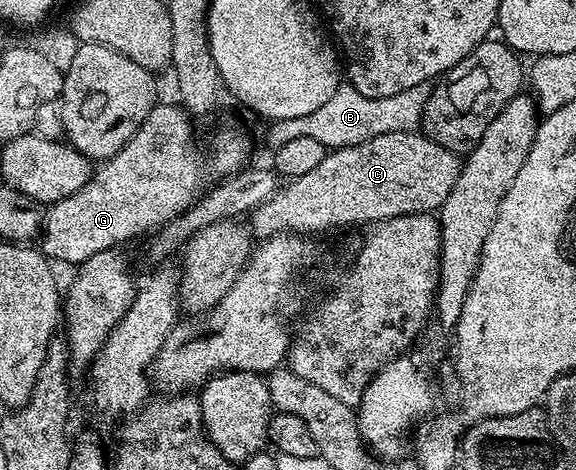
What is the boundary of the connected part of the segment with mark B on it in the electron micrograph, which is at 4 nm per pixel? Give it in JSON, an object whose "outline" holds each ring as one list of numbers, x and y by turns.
{"outline":[[348,81,339,82,336,93,305,117,291,119,275,119,269,124,270,132,266,139,271,148,293,141,295,137,312,137,320,141,327,149,360,145,360,141,368,141,372,137,380,137,384,133,408,133,418,131,422,125,424,109,428,105,432,87,430,83,412,85,412,89,404,89,404,93,396,93,392,97,364,97]]}

